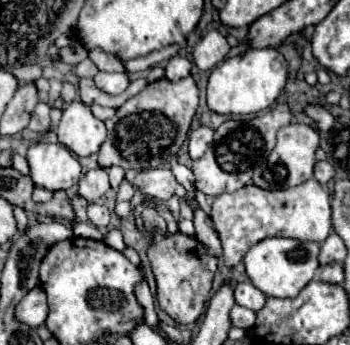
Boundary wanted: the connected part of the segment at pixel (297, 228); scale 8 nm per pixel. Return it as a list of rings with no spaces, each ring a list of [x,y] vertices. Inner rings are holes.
[[[316,179],[278,191],[262,189],[250,183],[234,193],[218,195],[212,203],[210,219],[224,247],[222,261],[226,267],[236,267],[244,259],[246,251],[266,237],[292,237],[298,241],[322,243],[332,229],[330,193]]]

